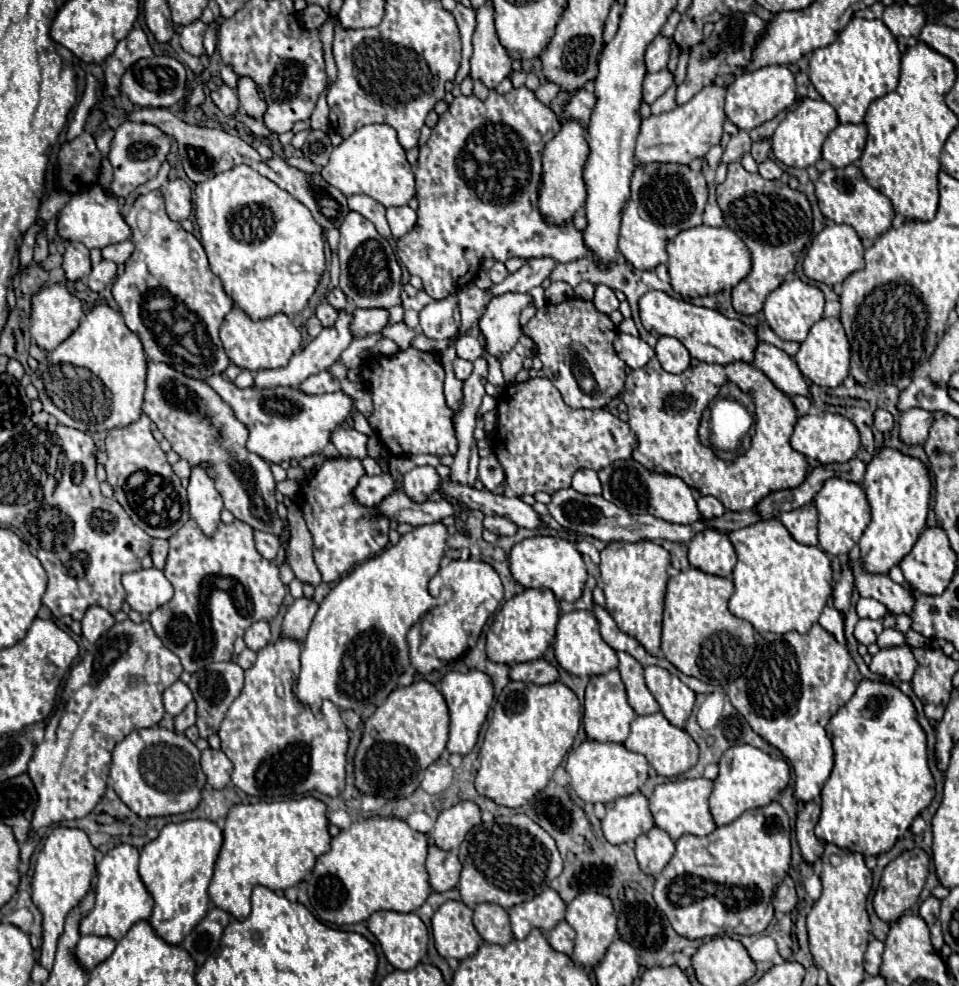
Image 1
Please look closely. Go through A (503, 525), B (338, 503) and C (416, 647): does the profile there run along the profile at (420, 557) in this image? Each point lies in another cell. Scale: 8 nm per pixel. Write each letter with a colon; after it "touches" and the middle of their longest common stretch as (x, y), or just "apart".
A: apart
B: touches (361, 562)
C: touches (413, 625)

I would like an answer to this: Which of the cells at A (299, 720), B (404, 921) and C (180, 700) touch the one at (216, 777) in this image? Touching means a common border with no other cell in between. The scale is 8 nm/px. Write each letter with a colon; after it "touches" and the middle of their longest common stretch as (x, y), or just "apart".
A: touches (231, 763)
B: apart
C: apart

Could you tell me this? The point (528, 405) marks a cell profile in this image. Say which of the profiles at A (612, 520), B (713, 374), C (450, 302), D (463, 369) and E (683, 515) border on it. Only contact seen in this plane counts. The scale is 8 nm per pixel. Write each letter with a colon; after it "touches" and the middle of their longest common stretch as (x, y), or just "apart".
A: touches (559, 489)
B: touches (635, 437)
C: apart
D: apart
E: touches (614, 461)

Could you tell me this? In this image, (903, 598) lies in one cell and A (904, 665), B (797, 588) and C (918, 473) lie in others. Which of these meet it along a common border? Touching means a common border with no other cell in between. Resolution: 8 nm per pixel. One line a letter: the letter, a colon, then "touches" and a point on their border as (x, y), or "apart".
A: apart
B: apart
C: touches (870, 570)

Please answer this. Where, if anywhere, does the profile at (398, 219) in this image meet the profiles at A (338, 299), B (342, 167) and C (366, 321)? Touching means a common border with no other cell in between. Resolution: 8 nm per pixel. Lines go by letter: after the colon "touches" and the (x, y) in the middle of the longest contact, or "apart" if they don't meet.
A: apart
B: touches (396, 205)
C: apart

